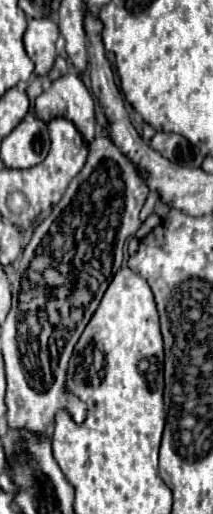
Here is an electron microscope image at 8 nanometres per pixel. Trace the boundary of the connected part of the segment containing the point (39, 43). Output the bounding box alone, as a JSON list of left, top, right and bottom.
[23,17,59,77]

